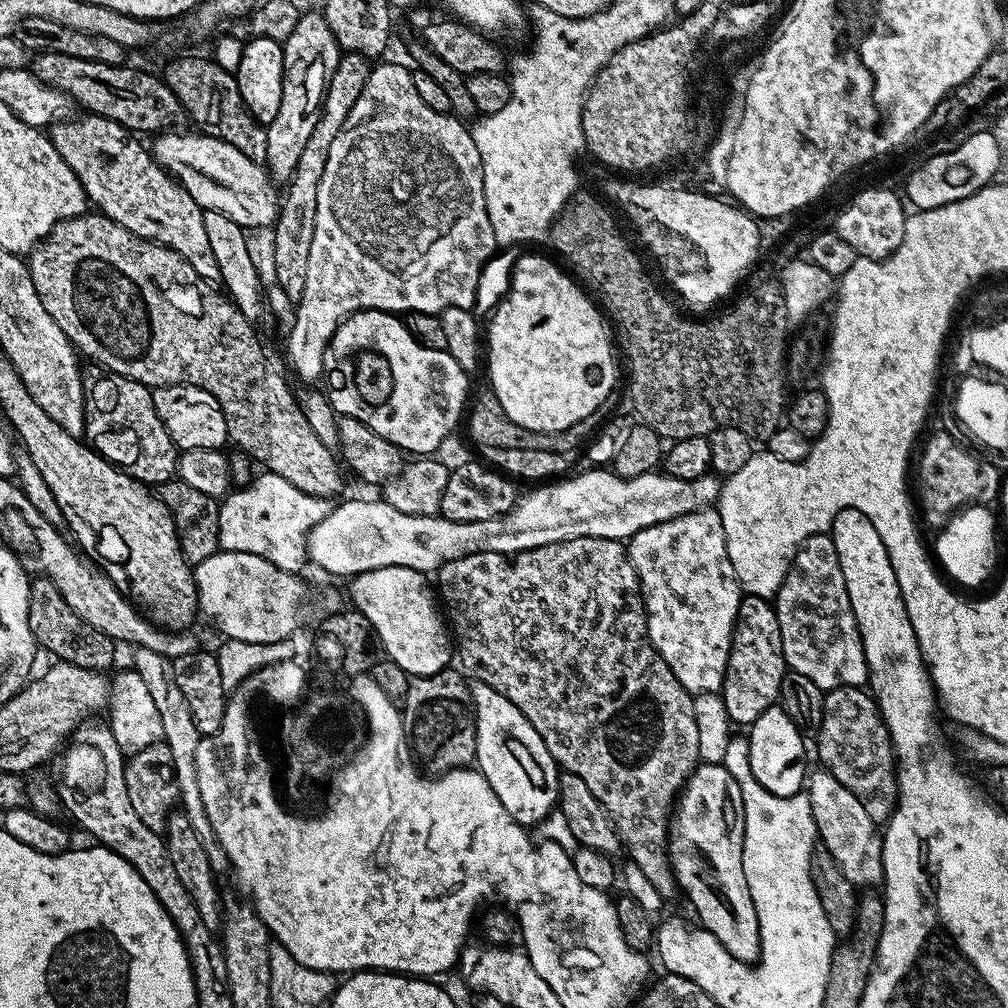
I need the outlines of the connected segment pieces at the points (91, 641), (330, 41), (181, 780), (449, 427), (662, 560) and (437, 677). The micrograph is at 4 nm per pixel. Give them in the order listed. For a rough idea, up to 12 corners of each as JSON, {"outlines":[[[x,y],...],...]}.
{"outlines":[[[44,576],[29,586],[37,645],[107,673],[117,641],[94,630]],[[323,11],[284,46],[266,171],[287,185],[318,123],[342,49]],[[137,647],[174,758],[179,803],[217,881],[232,872],[198,794],[200,731],[167,656]],[[399,315],[347,316],[324,351],[340,416],[405,454],[461,423],[469,373]],[[715,507],[627,541],[648,641],[719,693],[742,599]],[[463,671],[411,677],[402,715],[425,773],[476,764]]]}

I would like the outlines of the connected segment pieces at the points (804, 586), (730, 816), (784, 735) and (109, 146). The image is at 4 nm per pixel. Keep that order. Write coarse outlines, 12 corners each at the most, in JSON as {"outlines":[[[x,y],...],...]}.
{"outlines":[[[831,535],[795,549],[774,597],[785,665],[868,684]],[[697,763],[669,864],[704,928],[760,957],[743,869],[744,807],[723,763]],[[779,706],[747,729],[754,778],[770,794],[805,787],[804,733]],[[76,114],[50,128],[84,195],[220,280],[205,209],[137,137]]]}

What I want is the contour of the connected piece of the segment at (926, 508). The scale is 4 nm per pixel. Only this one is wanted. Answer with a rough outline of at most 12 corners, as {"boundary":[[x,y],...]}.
{"boundary":[[936,432],[920,456],[920,504],[937,530],[992,506],[1000,472]]}

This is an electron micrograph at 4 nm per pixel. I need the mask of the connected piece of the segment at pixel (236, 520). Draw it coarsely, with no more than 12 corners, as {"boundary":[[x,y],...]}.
{"boundary":[[264,470],[219,512],[223,551],[307,561],[333,501]]}

